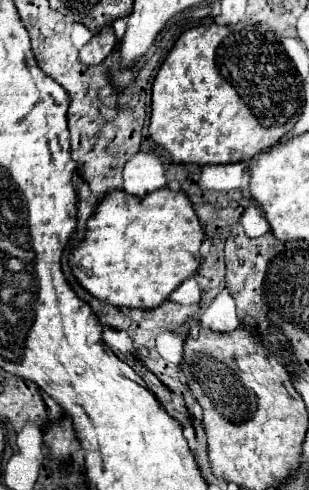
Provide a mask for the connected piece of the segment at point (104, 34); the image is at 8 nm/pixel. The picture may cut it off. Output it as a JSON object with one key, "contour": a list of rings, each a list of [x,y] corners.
{"contour":[[[108,24],[104,30],[100,30],[92,40],[80,48],[80,60],[88,66],[100,64],[116,46],[116,34],[112,24]]]}

